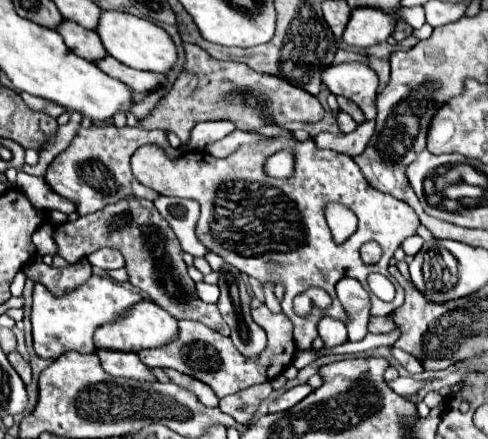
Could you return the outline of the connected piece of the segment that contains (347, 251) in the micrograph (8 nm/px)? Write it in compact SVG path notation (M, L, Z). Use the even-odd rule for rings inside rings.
M283 133L281 137L273 137L271 143L259 143L259 145L249 145L249 147L241 147L239 151L235 151L233 155L225 157L225 159L217 159L211 157L205 151L187 151L187 155L181 155L179 159L169 159L167 153L161 147L155 145L147 145L141 147L133 157L131 157L131 169L133 175L139 183L155 189L161 195L171 195L171 197L183 197L183 199L197 199L201 205L201 217L197 221L197 239L211 251L217 253L219 257L225 259L225 263L237 267L241 273L247 273L249 277L259 279L261 283L283 283L285 293L283 303L280 303L283 313L291 319L291 323L295 325L295 343L299 351L307 351L311 349L313 339L317 337L317 323L321 321L321 317L329 315L333 319L339 319L343 323L347 323L347 313L343 311L341 303L337 301L335 295L335 285L341 277L355 277L357 281L361 281L363 287L367 287L367 275L377 271L383 275L389 275L387 267L389 267L389 259L393 257L395 249L399 247L399 243L413 235L417 231L419 217L415 215L415 209L411 209L407 203L403 203L401 199L395 199L393 195L387 195L375 187L371 187L367 183L367 179L363 177L363 173L359 171L359 165L337 151L331 149L323 149L319 151L313 143L313 139L305 141L305 143L297 143L295 137L291 133ZM281 149L295 149L295 173L289 179L273 179L267 177L263 173L263 161L281 151ZM329 203L343 203L345 207L349 207L357 219L357 231L343 243L335 243L331 229L325 221L325 209ZM367 241L377 241L383 249L379 263L375 265L365 265L361 261L361 245ZM267 261L277 261L279 269L275 273L269 273L265 269ZM311 287L319 287L325 289L333 303L327 311L315 311L307 317L299 317L293 313L293 297L311 289Z

